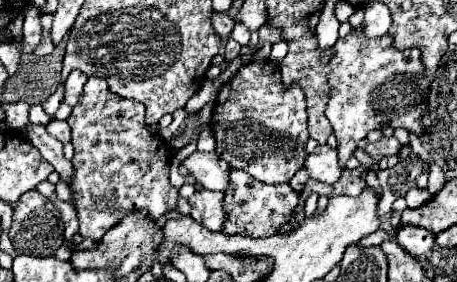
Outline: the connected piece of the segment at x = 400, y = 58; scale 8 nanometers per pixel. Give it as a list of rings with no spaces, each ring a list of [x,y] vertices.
[[[360,28],[350,32],[346,38],[338,38],[338,42],[332,48],[332,56],[328,62],[328,84],[330,84],[330,100],[326,106],[326,118],[330,120],[334,128],[334,136],[338,140],[338,162],[340,168],[346,166],[348,158],[358,148],[358,142],[366,138],[370,130],[384,128],[386,124],[392,124],[398,114],[398,126],[416,132],[422,136],[426,132],[426,126],[420,122],[420,116],[426,114],[426,96],[428,96],[428,84],[424,84],[424,70],[420,64],[420,52],[416,48],[412,50],[396,50],[392,48],[392,38],[386,34],[382,38],[366,38]]]

